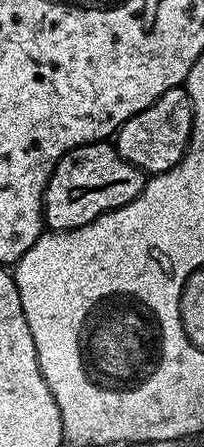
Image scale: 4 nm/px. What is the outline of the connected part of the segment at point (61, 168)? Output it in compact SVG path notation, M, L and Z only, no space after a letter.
M112 143L84 144L72 148L55 166L45 187L43 224L46 229L63 232L66 228L78 228L104 212L127 206L141 193L146 173L127 162Z

